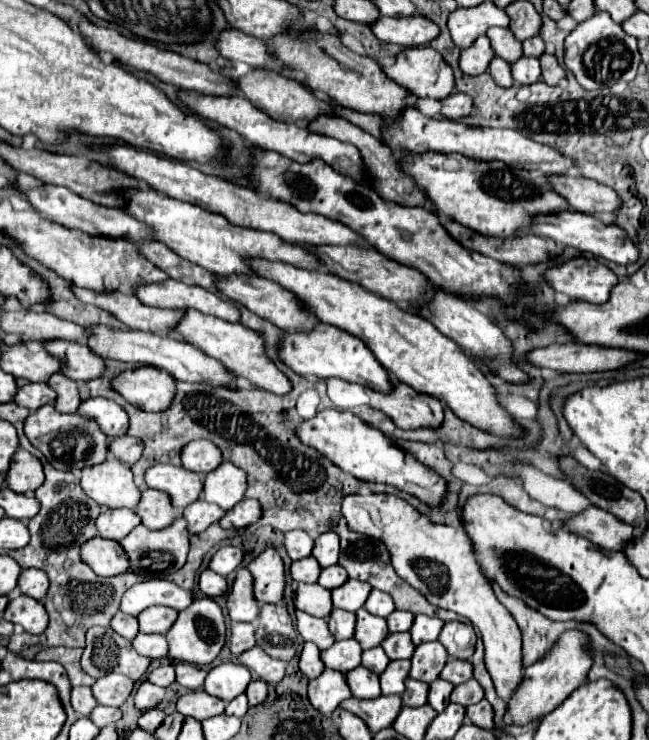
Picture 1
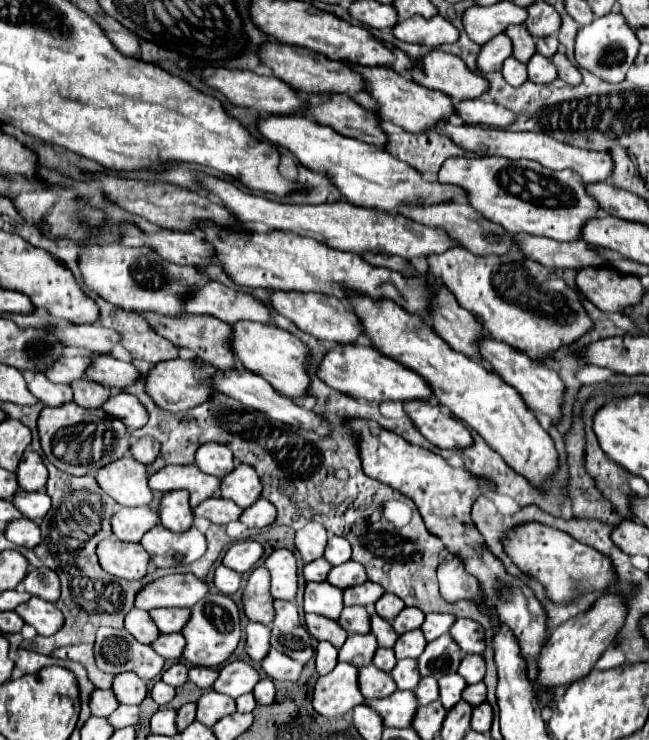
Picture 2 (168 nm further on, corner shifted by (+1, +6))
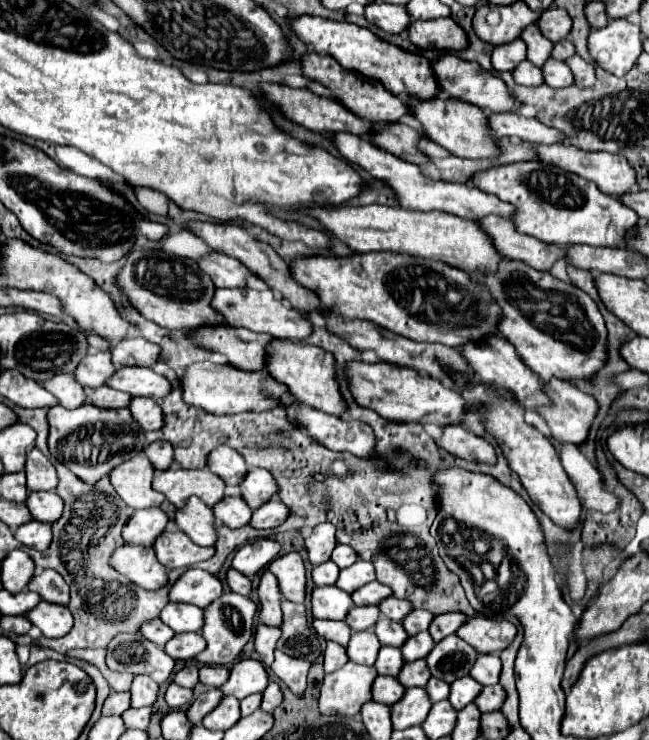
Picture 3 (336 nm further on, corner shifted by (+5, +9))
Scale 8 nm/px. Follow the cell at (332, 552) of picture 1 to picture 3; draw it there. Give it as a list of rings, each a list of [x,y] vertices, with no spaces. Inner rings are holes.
[[[337,544],[337,548],[333,550],[333,556],[331,560],[339,566],[339,568],[349,568],[351,564],[357,562],[357,552],[351,548],[351,546],[345,546],[345,544]]]

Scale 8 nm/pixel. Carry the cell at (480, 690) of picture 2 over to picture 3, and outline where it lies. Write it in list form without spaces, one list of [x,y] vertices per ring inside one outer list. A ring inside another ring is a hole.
[[[495,684],[495,686],[485,686],[483,694],[479,694],[475,704],[479,706],[481,712],[495,712],[495,710],[501,710],[501,706],[505,704],[505,698],[507,698],[505,688],[501,684]]]

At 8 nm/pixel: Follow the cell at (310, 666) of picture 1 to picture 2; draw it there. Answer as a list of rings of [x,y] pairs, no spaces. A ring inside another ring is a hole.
[[[319,641],[317,649],[315,649],[315,667],[317,667],[317,673],[325,675],[335,665],[337,665],[337,649],[331,643],[327,643],[327,641]]]

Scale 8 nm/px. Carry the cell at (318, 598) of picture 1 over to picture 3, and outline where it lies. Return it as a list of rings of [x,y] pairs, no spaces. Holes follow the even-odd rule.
[[[319,586],[313,590],[313,616],[323,620],[345,620],[353,600],[351,594],[339,590],[337,586]]]

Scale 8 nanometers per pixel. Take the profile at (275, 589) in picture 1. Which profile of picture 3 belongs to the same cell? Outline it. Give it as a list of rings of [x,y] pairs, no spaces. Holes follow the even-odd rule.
[[[291,552],[287,556],[281,556],[269,564],[269,570],[277,576],[279,588],[283,598],[291,602],[303,602],[305,600],[305,564],[301,554]]]

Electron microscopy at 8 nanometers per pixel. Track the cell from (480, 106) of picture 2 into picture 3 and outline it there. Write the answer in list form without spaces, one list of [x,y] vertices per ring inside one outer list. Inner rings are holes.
[[[491,114],[491,130],[495,130],[497,138],[509,136],[519,138],[529,146],[549,146],[549,144],[563,144],[567,138],[561,130],[549,128],[539,120],[525,118],[521,114]]]

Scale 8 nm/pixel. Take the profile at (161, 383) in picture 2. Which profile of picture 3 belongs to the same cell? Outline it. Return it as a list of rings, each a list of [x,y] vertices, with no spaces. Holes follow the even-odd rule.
[[[199,362],[191,364],[187,376],[181,380],[183,384],[183,398],[191,406],[201,406],[205,412],[211,414],[239,414],[239,412],[265,412],[275,408],[285,408],[293,404],[289,388],[277,382],[267,370],[247,372],[233,364],[213,364],[213,362]]]

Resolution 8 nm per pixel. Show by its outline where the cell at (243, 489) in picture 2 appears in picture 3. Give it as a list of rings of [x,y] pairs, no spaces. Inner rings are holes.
[[[251,468],[239,488],[241,496],[253,510],[267,504],[279,492],[279,486],[271,476],[271,472],[263,468]]]

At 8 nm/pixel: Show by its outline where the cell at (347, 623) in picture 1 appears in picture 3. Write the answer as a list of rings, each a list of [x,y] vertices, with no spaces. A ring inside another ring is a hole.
[[[355,606],[351,608],[351,614],[347,614],[345,622],[349,624],[349,628],[353,632],[361,632],[361,630],[371,630],[375,626],[375,622],[379,620],[379,608],[377,606]]]

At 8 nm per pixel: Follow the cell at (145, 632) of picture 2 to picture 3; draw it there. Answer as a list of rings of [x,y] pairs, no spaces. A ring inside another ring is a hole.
[[[161,620],[147,622],[147,626],[141,630],[141,634],[143,634],[147,640],[155,642],[157,646],[165,646],[165,644],[175,636],[175,632],[173,632],[169,626],[165,626]]]

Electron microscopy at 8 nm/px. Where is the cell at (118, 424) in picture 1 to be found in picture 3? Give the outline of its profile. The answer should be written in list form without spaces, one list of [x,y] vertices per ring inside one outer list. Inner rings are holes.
[[[133,398],[129,410],[133,418],[143,426],[143,430],[163,428],[163,410],[153,398]]]

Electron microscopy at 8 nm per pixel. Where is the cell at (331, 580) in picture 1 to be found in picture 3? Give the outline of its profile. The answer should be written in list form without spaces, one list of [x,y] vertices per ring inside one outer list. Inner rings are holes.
[[[359,560],[355,562],[355,566],[349,566],[349,568],[343,568],[341,574],[339,574],[339,582],[337,586],[349,594],[353,594],[355,590],[359,590],[361,586],[373,582],[377,576],[375,576],[375,568],[371,562],[365,562],[365,560]]]

